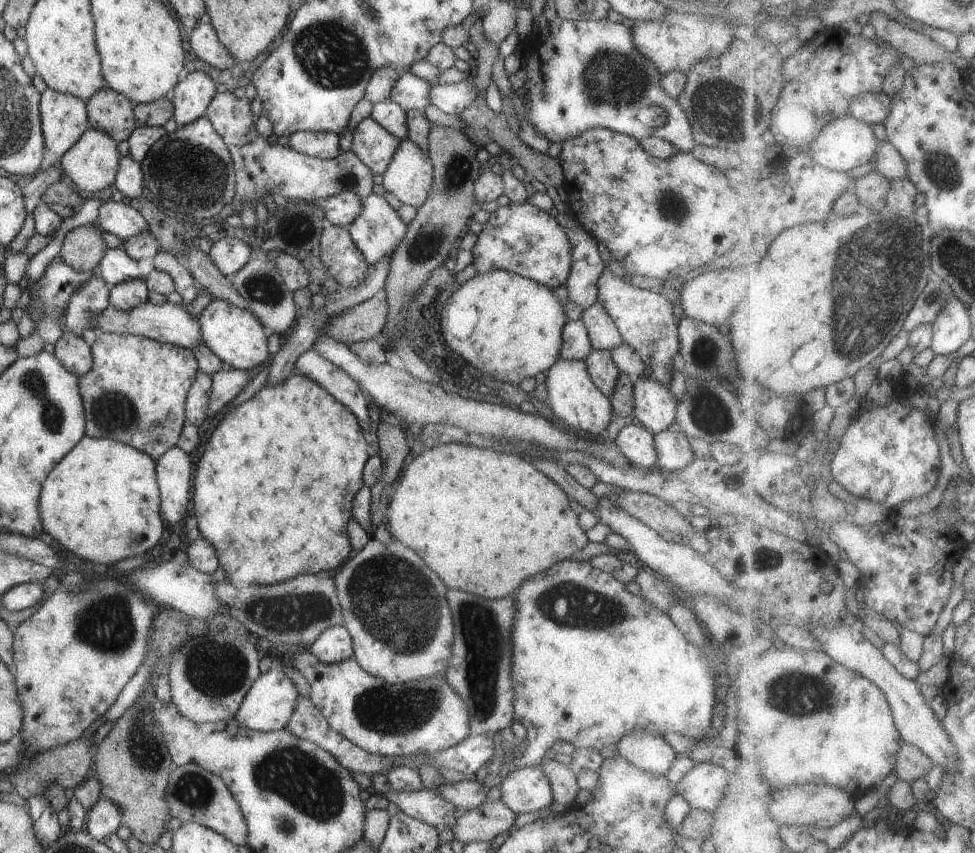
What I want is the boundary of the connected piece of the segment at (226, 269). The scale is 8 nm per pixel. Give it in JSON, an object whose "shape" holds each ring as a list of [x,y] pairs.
{"shape":[[[236,236],[222,237],[207,252],[216,268],[223,274],[234,274],[250,260],[252,250]]]}

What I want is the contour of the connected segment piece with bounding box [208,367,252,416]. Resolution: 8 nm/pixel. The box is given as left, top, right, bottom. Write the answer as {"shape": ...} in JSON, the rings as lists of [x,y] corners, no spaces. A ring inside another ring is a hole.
{"shape":[[[232,367],[224,368],[211,376],[213,385],[208,400],[208,416],[222,411],[231,404],[252,380],[252,374]]]}

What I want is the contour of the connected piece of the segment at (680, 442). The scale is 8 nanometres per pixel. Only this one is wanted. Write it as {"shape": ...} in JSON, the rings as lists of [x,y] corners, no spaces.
{"shape":[[[666,429],[653,437],[658,455],[656,466],[662,470],[681,471],[696,457],[688,437],[680,431]]]}

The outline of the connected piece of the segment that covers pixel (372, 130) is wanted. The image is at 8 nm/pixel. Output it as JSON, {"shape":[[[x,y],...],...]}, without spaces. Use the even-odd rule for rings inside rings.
{"shape":[[[372,118],[363,119],[352,134],[351,150],[375,175],[382,174],[400,140]]]}

